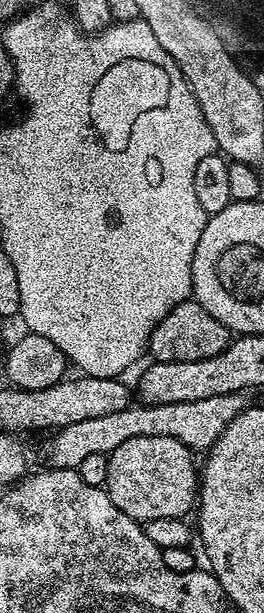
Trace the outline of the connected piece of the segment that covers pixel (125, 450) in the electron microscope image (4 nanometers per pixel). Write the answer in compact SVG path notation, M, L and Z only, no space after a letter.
M141 437L140 439L128 439L128 443L120 443L120 447L116 447L116 451L112 451L108 455L108 479L106 480L106 484L104 486L106 494L109 495L109 497L112 499L112 503L116 503L116 507L120 507L120 511L124 511L124 515L128 515L131 517L133 521L139 522L139 523L145 523L147 521L151 521L152 519L172 519L173 517L180 517L185 518L187 516L186 512L193 510L196 505L196 498L198 496L198 491L200 488L200 477L199 474L196 472L196 465L194 469L194 457L195 454L192 452L192 450L189 449L184 443L180 443L176 439L168 439L167 437Z

